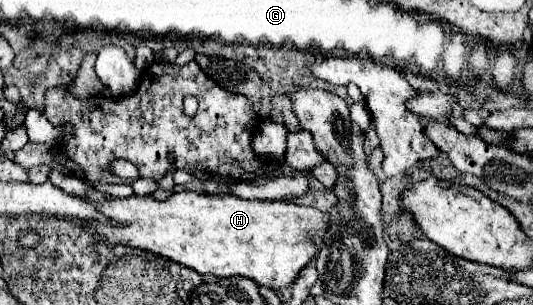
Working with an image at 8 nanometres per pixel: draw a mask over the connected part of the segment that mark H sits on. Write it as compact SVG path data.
M180 191L180 193L174 193L170 195L168 199L164 201L156 201L156 199L150 199L150 197L140 197L140 195L132 195L132 197L126 197L126 199L114 199L110 203L98 203L98 209L100 213L104 213L106 217L110 217L112 221L116 221L116 225L92 225L88 223L96 233L98 233L98 239L106 239L108 245L116 245L116 243L122 243L122 245L130 245L130 247L138 247L138 249L146 249L146 251L152 251L156 255L162 255L166 259L172 259L180 265L186 265L198 273L210 273L214 277L234 277L234 275L242 275L242 277L248 277L252 281L256 281L260 287L270 287L270 289L284 289L284 287L290 287L296 283L296 279L300 277L300 271L308 265L308 261L312 261L316 257L316 251L320 251L320 239L324 237L324 231L328 231L328 223L330 223L330 215L316 209L316 207L304 207L304 205L296 205L296 203L290 203L290 201L260 201L260 199L242 199L242 197L234 197L234 195L204 195L204 193L198 193L198 191Z

